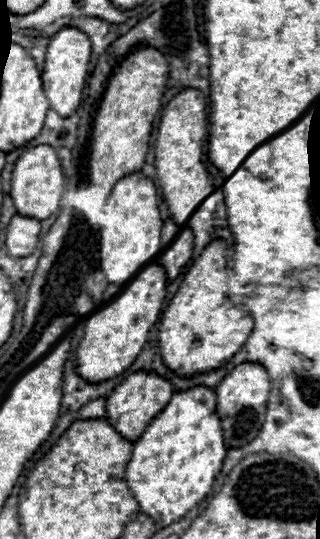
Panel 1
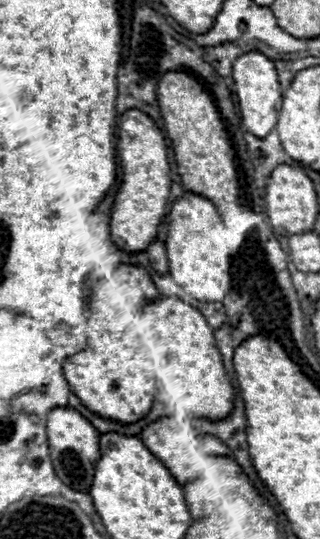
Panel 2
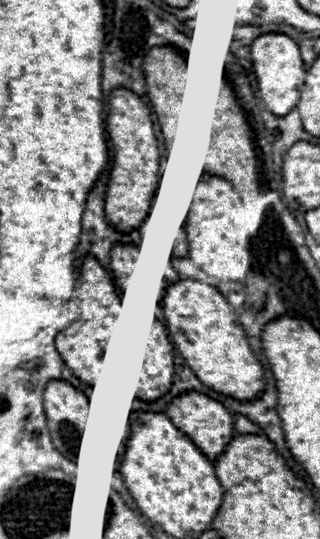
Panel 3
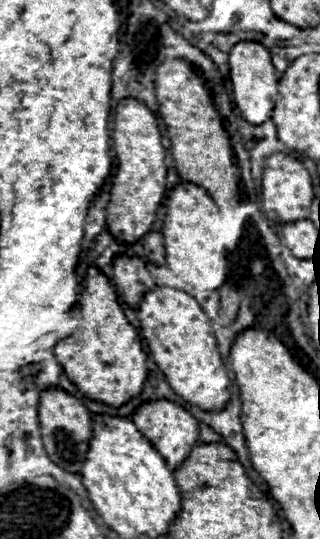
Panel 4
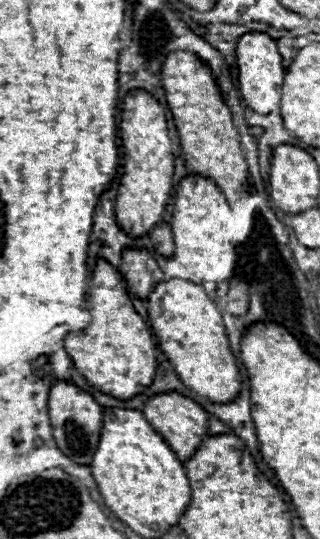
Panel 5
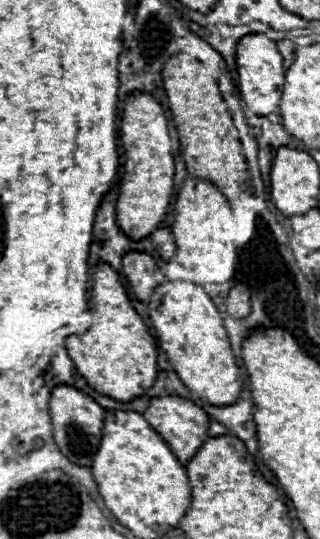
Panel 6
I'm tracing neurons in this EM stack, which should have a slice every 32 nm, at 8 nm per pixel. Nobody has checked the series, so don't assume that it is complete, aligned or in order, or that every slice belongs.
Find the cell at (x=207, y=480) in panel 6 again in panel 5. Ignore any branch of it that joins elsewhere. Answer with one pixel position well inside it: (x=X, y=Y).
(x=237, y=520)

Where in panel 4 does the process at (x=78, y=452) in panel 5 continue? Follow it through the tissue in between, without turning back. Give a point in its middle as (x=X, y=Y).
(x=67, y=427)

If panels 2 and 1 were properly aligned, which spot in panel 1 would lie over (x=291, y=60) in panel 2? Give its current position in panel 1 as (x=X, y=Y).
(x=31, y=38)

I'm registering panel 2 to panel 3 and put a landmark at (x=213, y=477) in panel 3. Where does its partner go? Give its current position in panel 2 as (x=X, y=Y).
(x=183, y=505)

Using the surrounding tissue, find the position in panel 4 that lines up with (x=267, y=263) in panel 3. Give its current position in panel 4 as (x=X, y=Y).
(x=241, y=272)

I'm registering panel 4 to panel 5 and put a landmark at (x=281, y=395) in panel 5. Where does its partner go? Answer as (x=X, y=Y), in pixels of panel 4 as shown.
(x=272, y=406)

